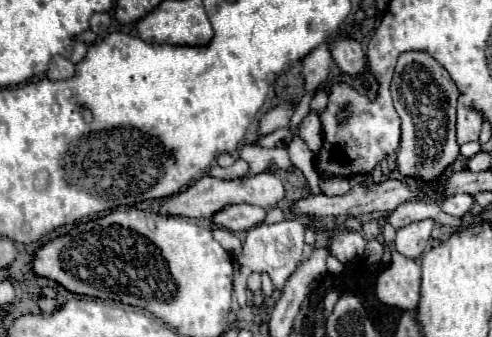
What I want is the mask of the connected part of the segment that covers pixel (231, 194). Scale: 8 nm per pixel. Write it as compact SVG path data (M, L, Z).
M262 172L256 176L246 176L246 178L236 178L236 180L218 180L206 174L184 192L178 192L166 198L160 214L172 214L172 216L178 214L178 216L194 218L194 220L210 220L216 212L220 212L222 208L230 204L256 204L262 208L270 208L278 204L282 198L284 198L284 184L272 172Z

